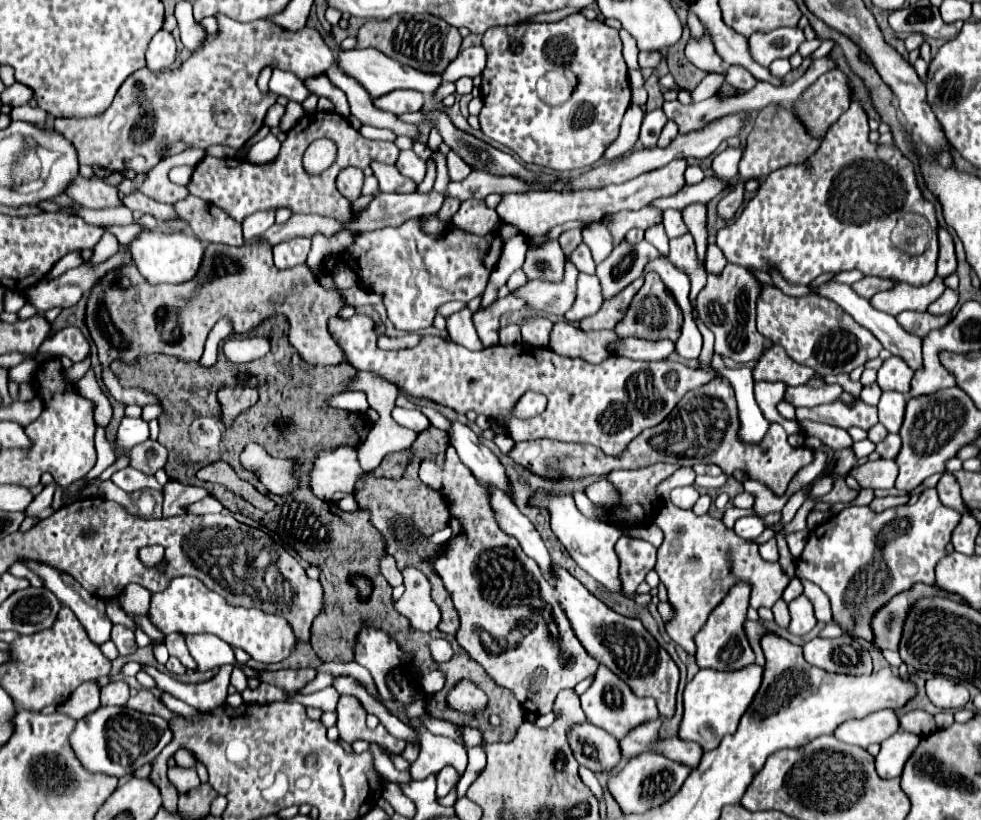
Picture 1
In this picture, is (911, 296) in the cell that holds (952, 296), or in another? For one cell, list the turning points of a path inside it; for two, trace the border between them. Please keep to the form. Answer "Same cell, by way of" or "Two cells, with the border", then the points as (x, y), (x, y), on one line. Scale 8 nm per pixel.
Two cells, with the border (927, 310), (927, 308), (930, 306), (930, 303), (936, 301), (936, 299), (940, 297), (942, 293), (944, 293), (946, 287)

